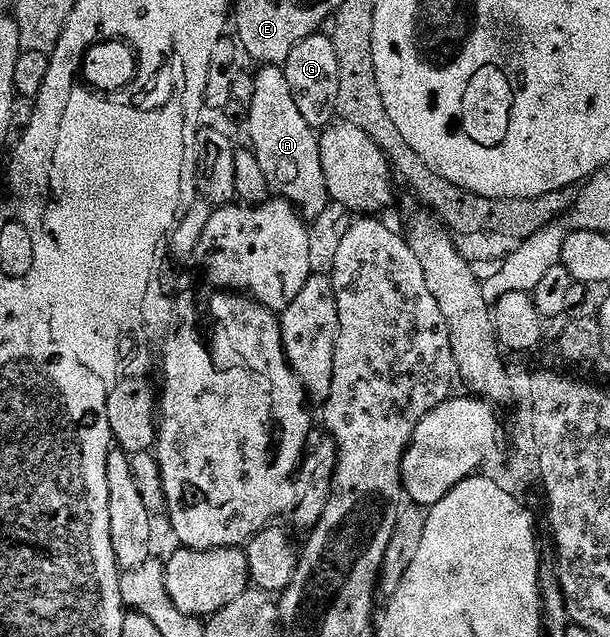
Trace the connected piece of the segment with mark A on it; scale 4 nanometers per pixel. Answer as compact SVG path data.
M263 65L254 74L255 92L249 104L251 112L247 115L247 127L251 130L250 150L255 152L257 161L261 165L261 173L265 173L268 188L276 196L286 199L295 206L304 220L319 219L326 213L327 205L329 206L325 174L322 173L320 136L317 134L316 128L311 127L308 121L301 117L282 66Z

